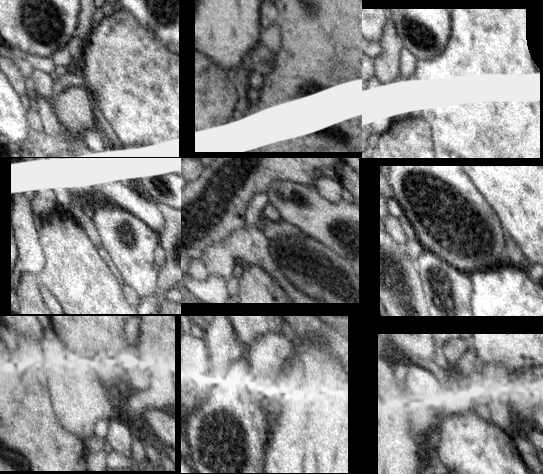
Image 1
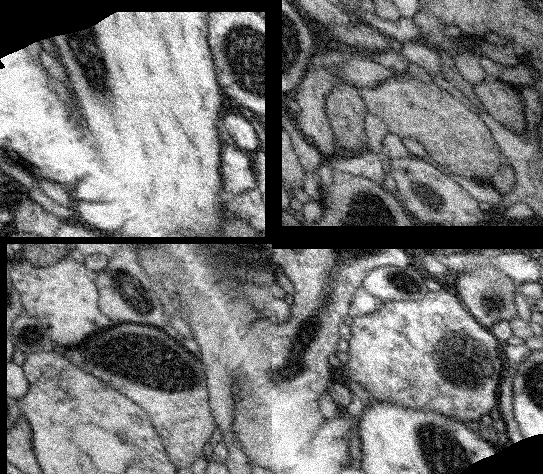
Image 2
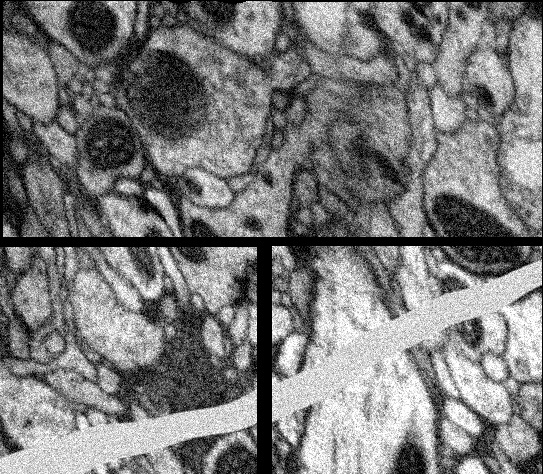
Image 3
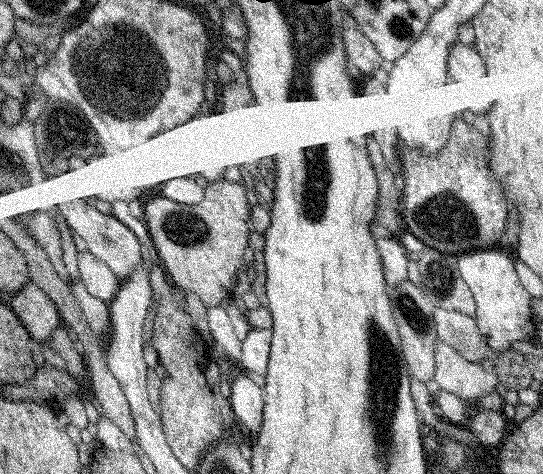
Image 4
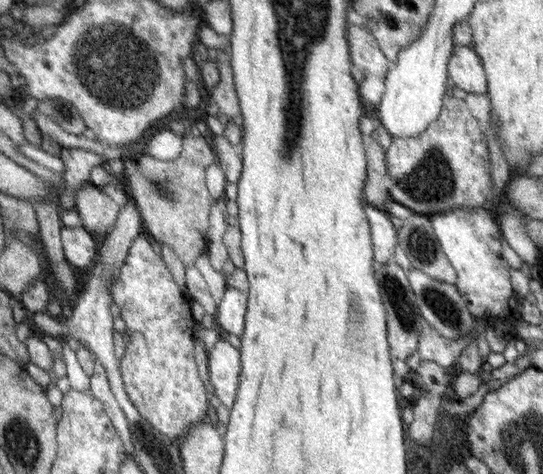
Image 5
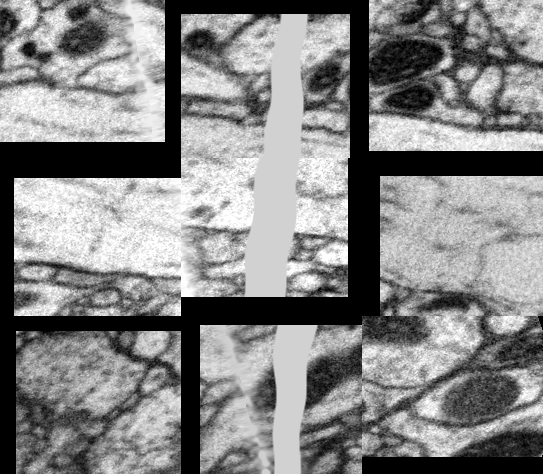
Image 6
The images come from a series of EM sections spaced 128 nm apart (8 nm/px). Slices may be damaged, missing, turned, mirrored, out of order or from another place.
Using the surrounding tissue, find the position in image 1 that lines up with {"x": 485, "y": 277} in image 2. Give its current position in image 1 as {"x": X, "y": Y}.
{"x": 63, "y": 136}

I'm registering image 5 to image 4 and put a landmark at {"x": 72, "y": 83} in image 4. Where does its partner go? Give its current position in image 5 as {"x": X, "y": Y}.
{"x": 67, "y": 74}

